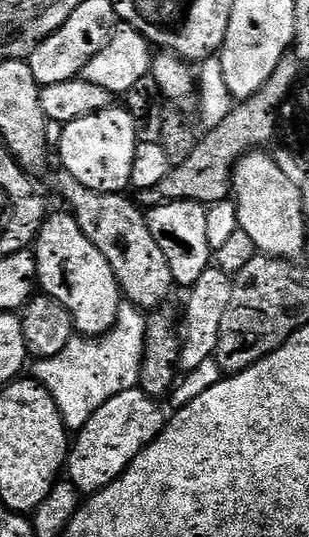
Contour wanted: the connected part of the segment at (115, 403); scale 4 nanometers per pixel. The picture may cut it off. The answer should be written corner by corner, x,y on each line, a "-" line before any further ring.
140,388
129,389
113,396
92,415
82,430
77,432
75,443
67,454
66,477
79,494
98,493
112,483
162,433
168,417
157,400

